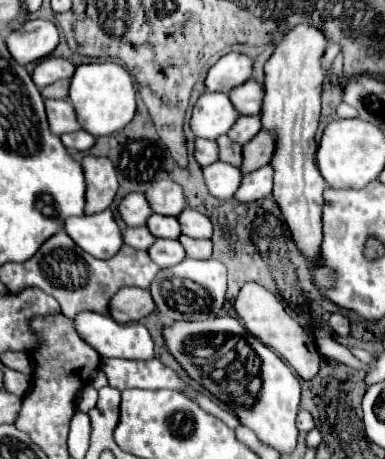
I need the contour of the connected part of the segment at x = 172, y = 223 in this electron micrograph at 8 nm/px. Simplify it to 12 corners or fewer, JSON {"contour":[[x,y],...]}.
{"contour":[[152,213],[146,227],[154,237],[178,239],[176,217]]}

